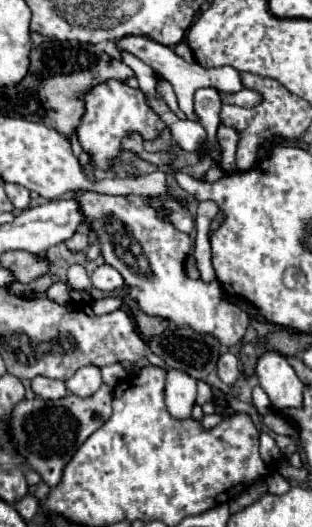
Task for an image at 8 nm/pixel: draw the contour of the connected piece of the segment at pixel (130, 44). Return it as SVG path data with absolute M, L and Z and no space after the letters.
M126 36L122 40L118 40L118 50L128 50L134 56L138 56L144 64L148 64L156 74L160 74L164 80L168 80L174 86L174 92L178 96L178 104L182 108L182 112L188 116L188 120L196 120L194 114L194 92L198 88L216 88L218 92L226 92L226 94L236 94L240 90L244 90L240 72L232 66L220 66L220 68L204 68L198 62L188 64L184 58L180 58L178 54L174 54L174 50L170 50L168 46L162 46L154 40L148 40L144 36Z

